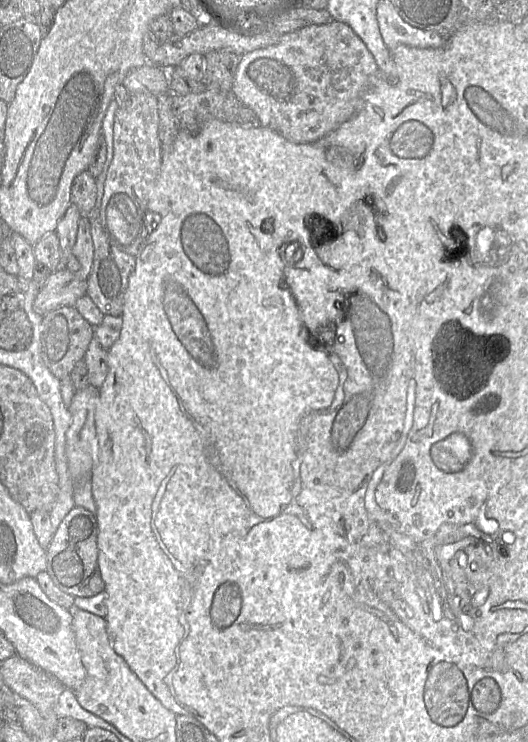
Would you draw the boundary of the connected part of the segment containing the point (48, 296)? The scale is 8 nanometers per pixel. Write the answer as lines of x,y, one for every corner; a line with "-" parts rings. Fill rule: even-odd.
66,268
53,271
46,284
39,290
33,310
42,316
61,307
74,307
76,301
87,294
88,281
78,279

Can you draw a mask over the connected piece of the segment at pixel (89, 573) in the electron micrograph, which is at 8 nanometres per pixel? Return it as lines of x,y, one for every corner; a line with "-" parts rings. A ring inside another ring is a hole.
75,506
63,518
46,550
46,571
61,591
74,597
93,597
105,591
98,566
97,537
96,516
87,509

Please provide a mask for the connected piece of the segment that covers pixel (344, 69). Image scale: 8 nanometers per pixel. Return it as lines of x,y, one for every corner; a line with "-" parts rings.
333,19
327,24
310,25
284,34
276,44
242,55
232,91
254,111
260,126
275,131
295,144
306,144
323,138
351,119
378,75
378,66
364,42
350,26

